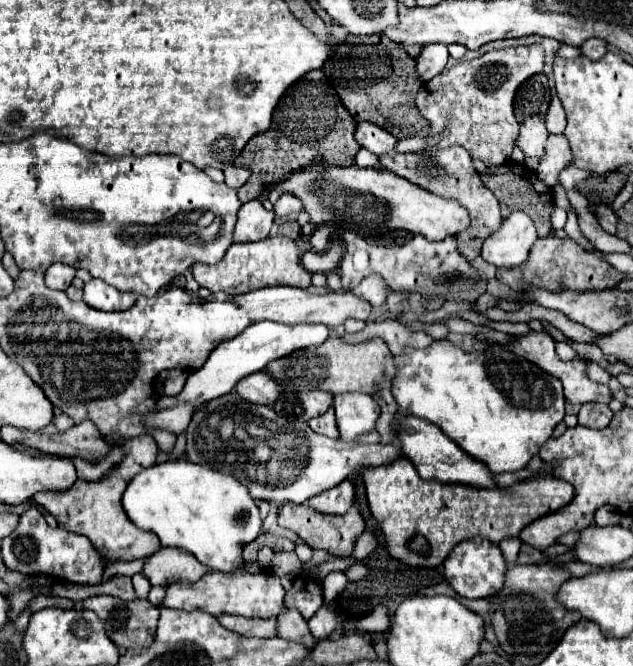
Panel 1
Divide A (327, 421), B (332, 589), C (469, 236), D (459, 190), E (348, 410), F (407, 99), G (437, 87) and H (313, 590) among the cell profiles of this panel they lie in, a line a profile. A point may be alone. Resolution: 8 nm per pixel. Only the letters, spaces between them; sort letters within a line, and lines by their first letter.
A
B
C D
E
F
G
H

